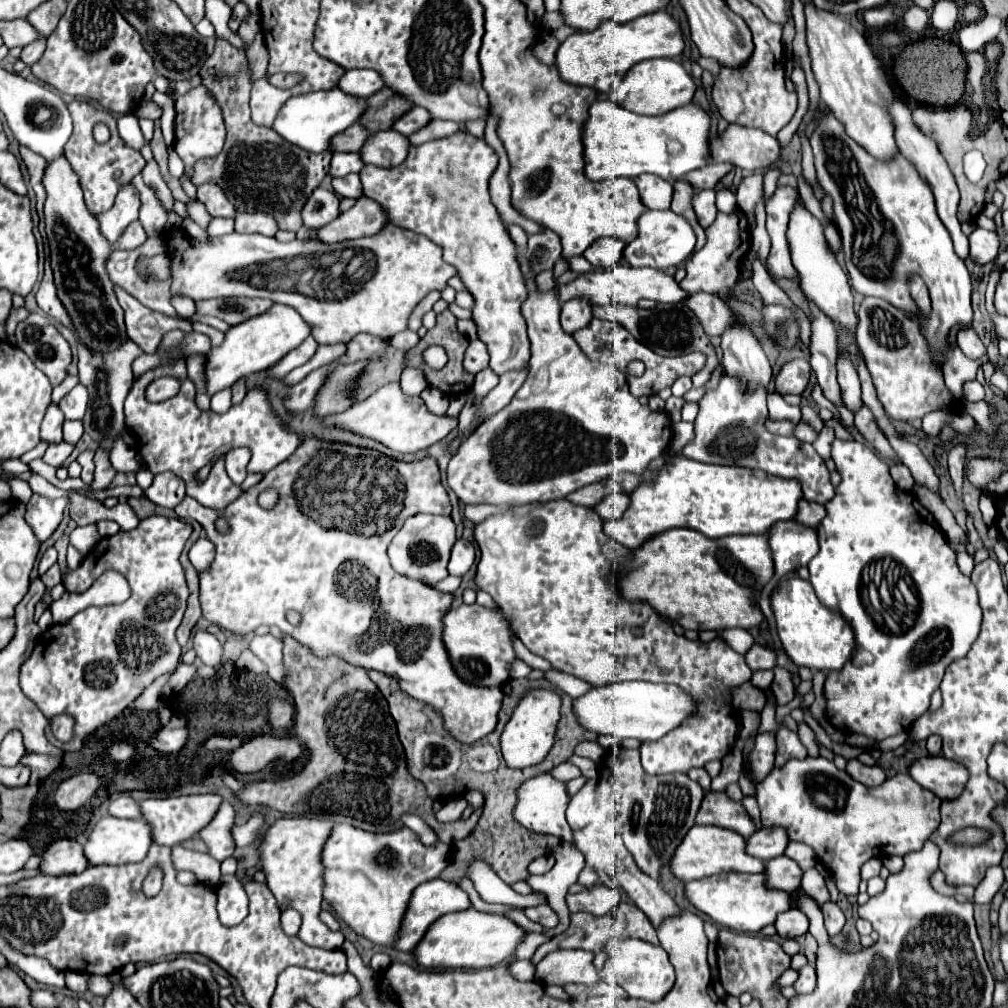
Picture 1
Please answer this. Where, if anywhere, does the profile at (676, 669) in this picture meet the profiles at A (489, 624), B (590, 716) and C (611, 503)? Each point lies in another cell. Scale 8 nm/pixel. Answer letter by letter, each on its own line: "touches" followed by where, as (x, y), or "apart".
A: touches (507, 619)
B: touches (658, 682)
C: touches (598, 514)

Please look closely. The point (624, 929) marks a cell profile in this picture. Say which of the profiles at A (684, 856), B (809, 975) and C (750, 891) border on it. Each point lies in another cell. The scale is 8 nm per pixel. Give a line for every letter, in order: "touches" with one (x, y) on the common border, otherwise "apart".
A: apart
B: apart
C: apart

